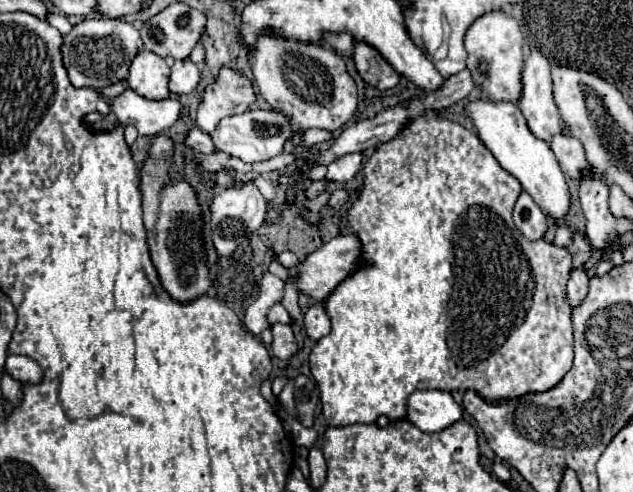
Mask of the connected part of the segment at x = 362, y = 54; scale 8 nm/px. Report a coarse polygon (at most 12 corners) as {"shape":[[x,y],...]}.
{"shape":[[356,41],[358,75],[376,89],[398,85],[398,73],[370,45]]}

